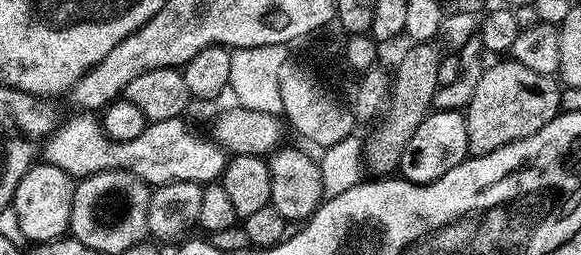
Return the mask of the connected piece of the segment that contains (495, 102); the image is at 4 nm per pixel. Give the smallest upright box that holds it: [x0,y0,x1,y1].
[465,58,561,156]

